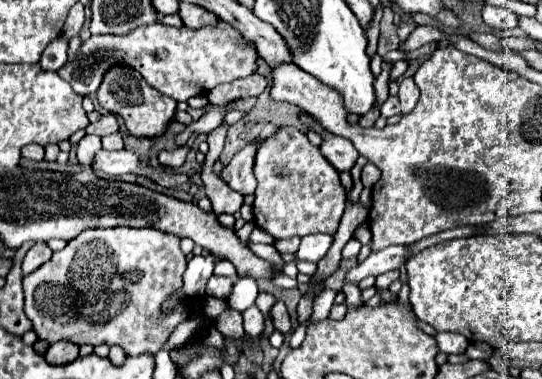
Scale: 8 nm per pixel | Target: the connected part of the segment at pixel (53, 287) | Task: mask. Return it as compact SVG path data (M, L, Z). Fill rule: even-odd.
M119 226L119 228L95 228L95 230L85 230L81 232L77 238L69 240L69 244L61 250L61 252L53 252L51 260L47 260L41 268L37 268L35 272L27 274L23 278L23 290L25 290L25 314L27 318L31 320L33 324L33 330L37 334L39 340L45 340L49 344L55 344L55 342L73 342L77 346L81 344L91 344L91 346L99 346L99 344L107 344L107 346L121 346L125 356L139 356L139 354L157 354L169 340L171 332L185 320L193 318L193 316L203 316L203 308L201 308L201 298L179 298L179 302L175 304L173 312L171 314L163 314L161 310L161 304L173 296L177 290L183 288L183 272L187 268L187 258L185 254L181 252L179 248L179 238L177 236L169 236L165 232L157 232L155 228L125 228L125 226Z

